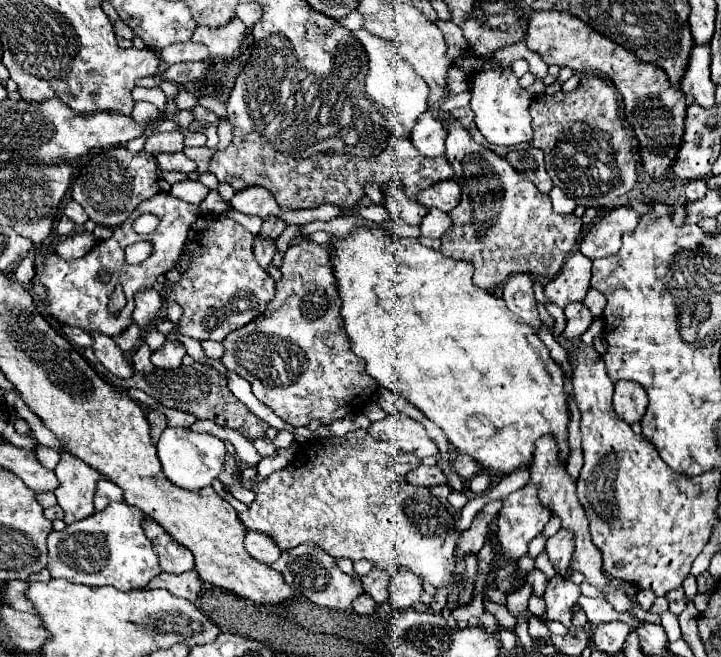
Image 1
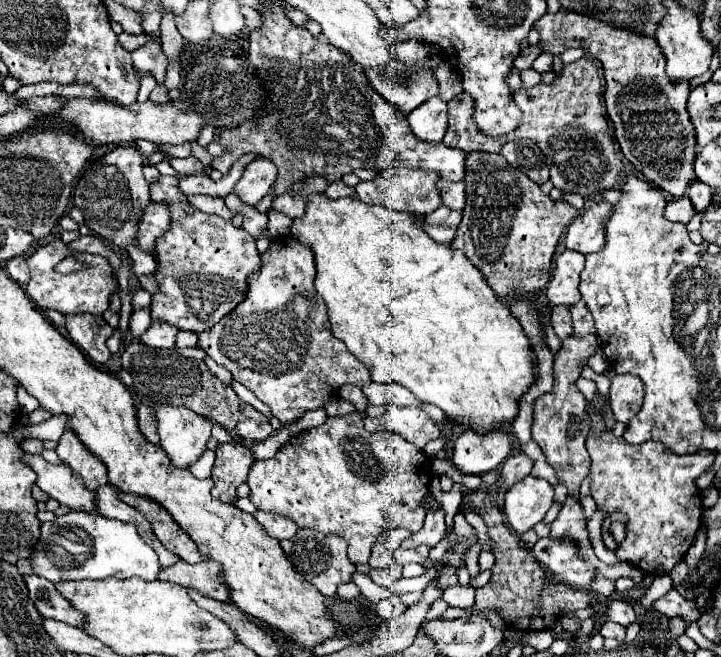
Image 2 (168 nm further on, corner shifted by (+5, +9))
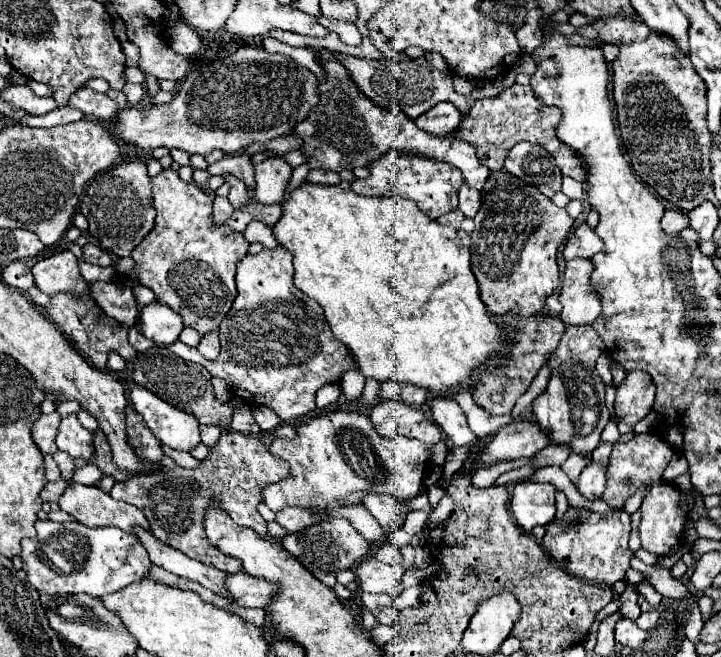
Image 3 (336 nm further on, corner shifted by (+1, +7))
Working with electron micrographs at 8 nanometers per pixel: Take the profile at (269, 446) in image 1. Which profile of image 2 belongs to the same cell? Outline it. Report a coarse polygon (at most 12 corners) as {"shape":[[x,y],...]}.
{"shape":[[242,421],[236,433],[242,439],[264,441],[272,435],[270,423]]}

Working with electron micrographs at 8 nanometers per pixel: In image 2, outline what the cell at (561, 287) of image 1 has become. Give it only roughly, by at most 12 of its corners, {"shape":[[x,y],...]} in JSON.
{"shape":[[562,251],[548,283],[550,305],[580,301],[584,255]]}

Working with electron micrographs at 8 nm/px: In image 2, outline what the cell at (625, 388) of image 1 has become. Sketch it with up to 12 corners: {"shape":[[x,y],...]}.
{"shape":[[616,375],[610,405],[616,421],[628,425],[644,401],[644,383]]}

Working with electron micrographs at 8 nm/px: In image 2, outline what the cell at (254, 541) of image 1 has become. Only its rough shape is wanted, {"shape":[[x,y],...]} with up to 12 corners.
{"shape":[[256,511],[254,517],[278,541],[290,539],[298,527],[292,519]]}

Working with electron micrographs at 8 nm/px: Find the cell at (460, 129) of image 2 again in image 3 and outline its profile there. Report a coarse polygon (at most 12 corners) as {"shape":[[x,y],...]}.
{"shape":[[514,83],[474,101],[454,131],[492,171],[518,141],[538,143],[562,175],[586,183],[582,157],[558,141],[558,107]]}

